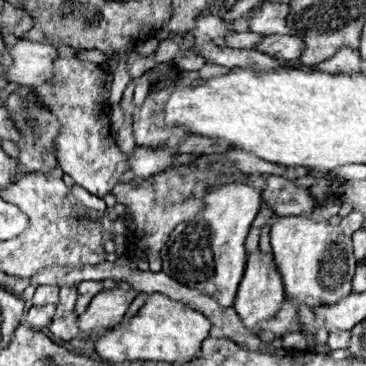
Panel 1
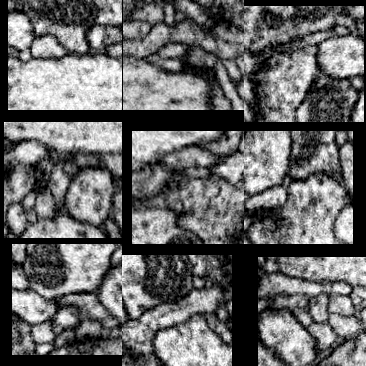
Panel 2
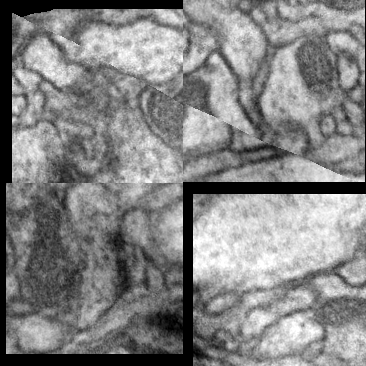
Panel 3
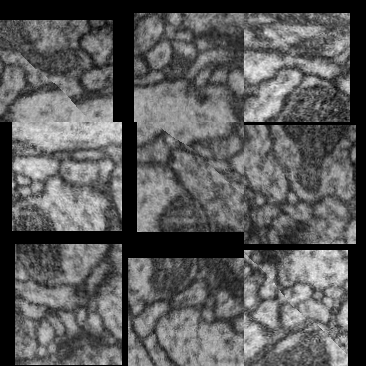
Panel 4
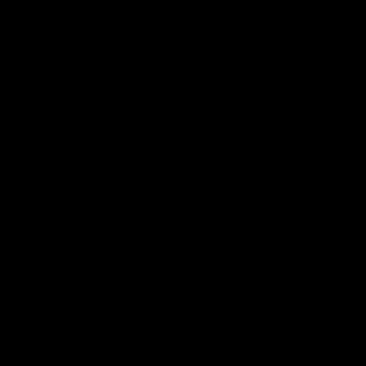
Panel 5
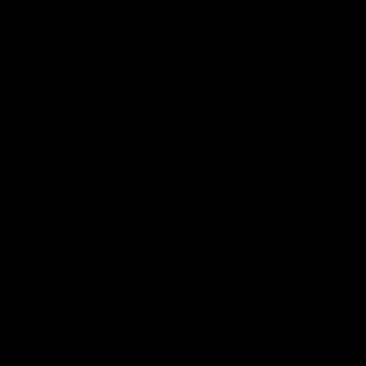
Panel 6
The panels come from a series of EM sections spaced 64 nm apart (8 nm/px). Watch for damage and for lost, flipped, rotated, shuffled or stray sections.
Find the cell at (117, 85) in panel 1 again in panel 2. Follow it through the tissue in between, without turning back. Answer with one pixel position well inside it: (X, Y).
(243, 64)

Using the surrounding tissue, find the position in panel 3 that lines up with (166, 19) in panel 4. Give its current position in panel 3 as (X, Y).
(253, 359)

